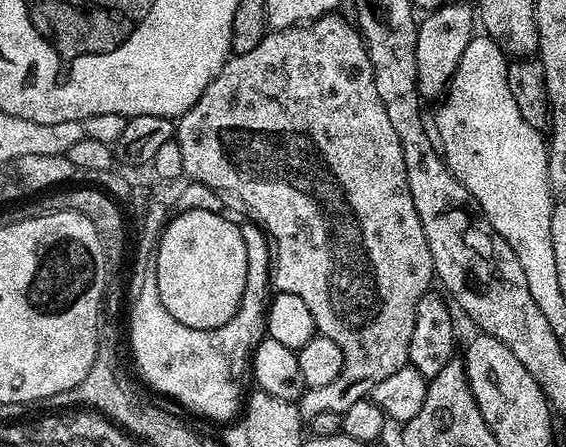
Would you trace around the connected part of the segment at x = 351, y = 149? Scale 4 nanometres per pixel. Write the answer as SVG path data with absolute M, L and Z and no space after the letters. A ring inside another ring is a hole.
M340 16L318 17L314 21L292 25L288 29L269 31L265 33L262 43L254 47L254 51L229 56L218 75L206 87L206 91L202 91L194 107L184 112L174 129L174 139L182 151L184 177L198 184L211 185L218 193L229 198L237 197L241 201L239 204L248 213L253 213L255 223L267 234L274 246L271 288L276 293L289 293L303 299L306 307L310 307L310 315L314 315L319 336L334 339L334 343L338 343L338 347L342 349L344 362L338 379L334 379L334 383L326 383L326 387L305 388L300 397L300 413L306 419L320 417L323 413L343 414L346 407L365 400L374 386L386 379L386 375L394 375L394 371L408 364L410 335L414 335L414 311L418 307L418 299L422 299L422 295L429 292L431 285L428 284L433 284L434 281L426 231L422 231L418 211L414 211L410 183L406 183L402 143L398 143L398 134L394 132L390 118L386 116L386 107L382 107L382 99L378 99L378 87L374 87L374 75L360 30L349 18L347 21Z

